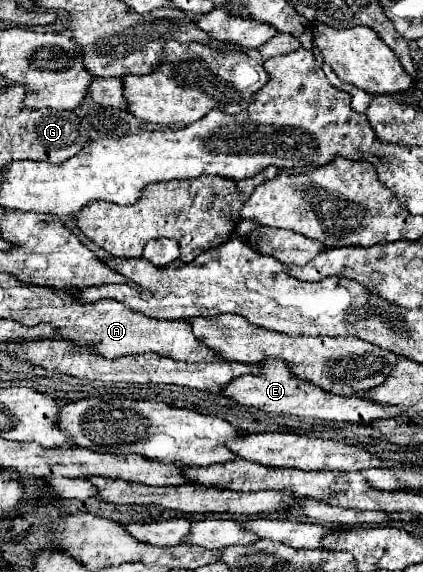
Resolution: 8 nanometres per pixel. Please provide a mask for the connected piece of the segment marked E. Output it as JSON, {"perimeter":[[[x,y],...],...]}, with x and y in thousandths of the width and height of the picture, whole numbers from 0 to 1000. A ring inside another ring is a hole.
{"perimeter":[[[636,626],[636,629],[622,629],[612,643],[617,643],[612,654],[579,654],[546,664],[537,678],[522,678],[527,692],[537,692],[565,710],[608,713],[622,720],[688,724],[707,731],[749,731],[749,734],[783,734],[783,738],[825,738],[825,741],[858,741],[872,734],[929,731],[943,724],[943,713],[882,706],[849,692],[787,692],[778,685],[764,685],[759,678],[745,678],[740,671],[697,661],[669,629]]]}

